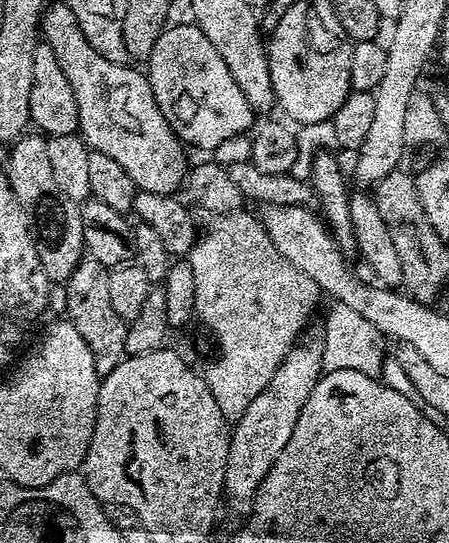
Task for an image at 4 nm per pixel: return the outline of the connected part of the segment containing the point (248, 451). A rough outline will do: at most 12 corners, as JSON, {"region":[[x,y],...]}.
{"region":[[306,332],[231,427],[223,494],[244,510],[323,371]]}

